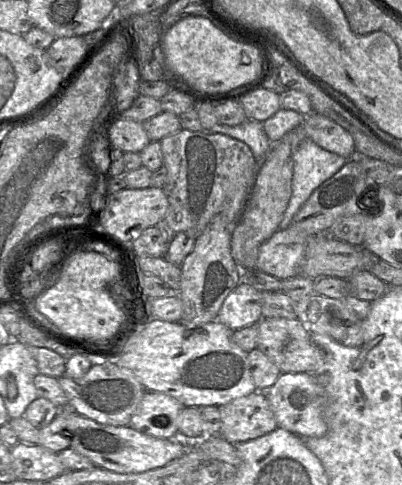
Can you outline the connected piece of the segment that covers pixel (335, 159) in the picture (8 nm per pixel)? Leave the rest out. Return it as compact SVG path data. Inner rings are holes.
M310 139L302 140L293 153L292 192L279 228L289 227L294 215L314 190L336 174L347 161Z

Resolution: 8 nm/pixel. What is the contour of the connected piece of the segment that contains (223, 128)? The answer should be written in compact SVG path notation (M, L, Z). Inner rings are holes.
M248 119L234 126L217 123L207 131L224 134L244 142L258 162L263 160L270 151L271 141L264 130L263 122Z

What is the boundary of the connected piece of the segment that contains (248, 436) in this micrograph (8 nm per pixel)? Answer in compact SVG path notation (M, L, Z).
M255 392L218 407L222 419L220 436L232 444L257 439L278 428L264 392Z

